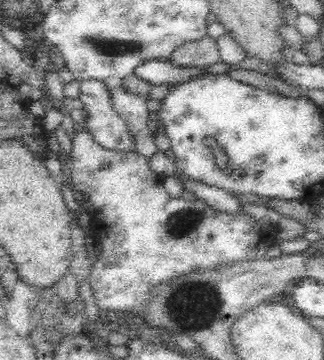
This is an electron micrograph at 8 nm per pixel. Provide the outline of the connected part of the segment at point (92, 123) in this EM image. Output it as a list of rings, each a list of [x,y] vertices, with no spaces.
[[[79,79],[80,95],[78,96],[87,109],[87,120],[85,125],[95,137],[95,141],[108,150],[119,150],[120,152],[133,152],[135,145],[127,132],[124,120],[119,113],[112,107],[111,85],[113,82],[107,82],[99,79]]]

